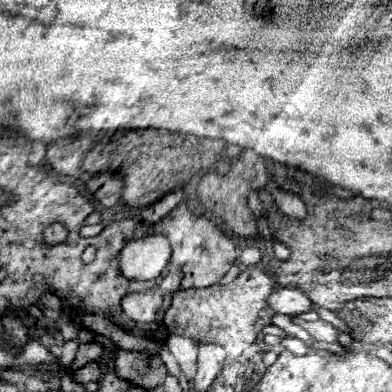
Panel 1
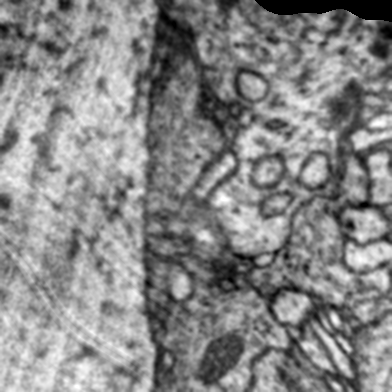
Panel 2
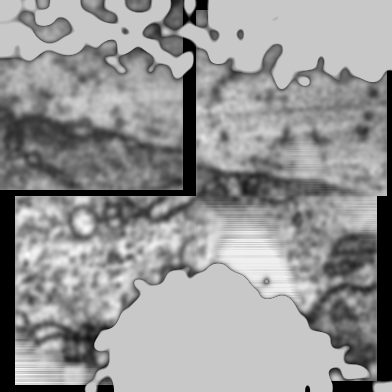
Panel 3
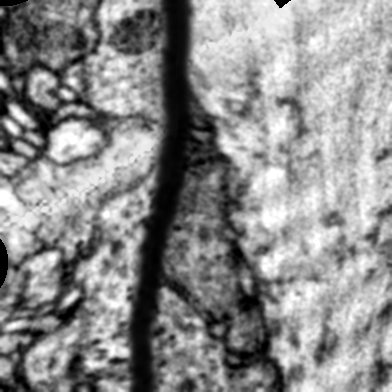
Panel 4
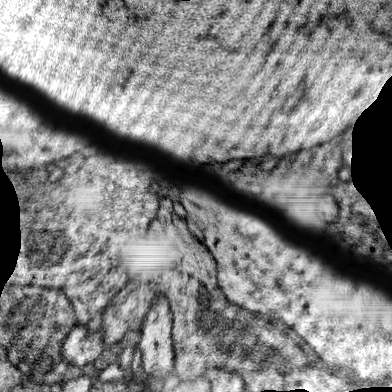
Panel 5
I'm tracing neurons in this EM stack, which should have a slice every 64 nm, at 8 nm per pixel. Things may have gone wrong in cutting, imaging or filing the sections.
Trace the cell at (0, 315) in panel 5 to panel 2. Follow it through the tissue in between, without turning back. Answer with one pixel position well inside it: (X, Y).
(292, 391)

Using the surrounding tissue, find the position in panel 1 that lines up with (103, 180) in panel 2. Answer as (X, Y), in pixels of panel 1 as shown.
(208, 96)

